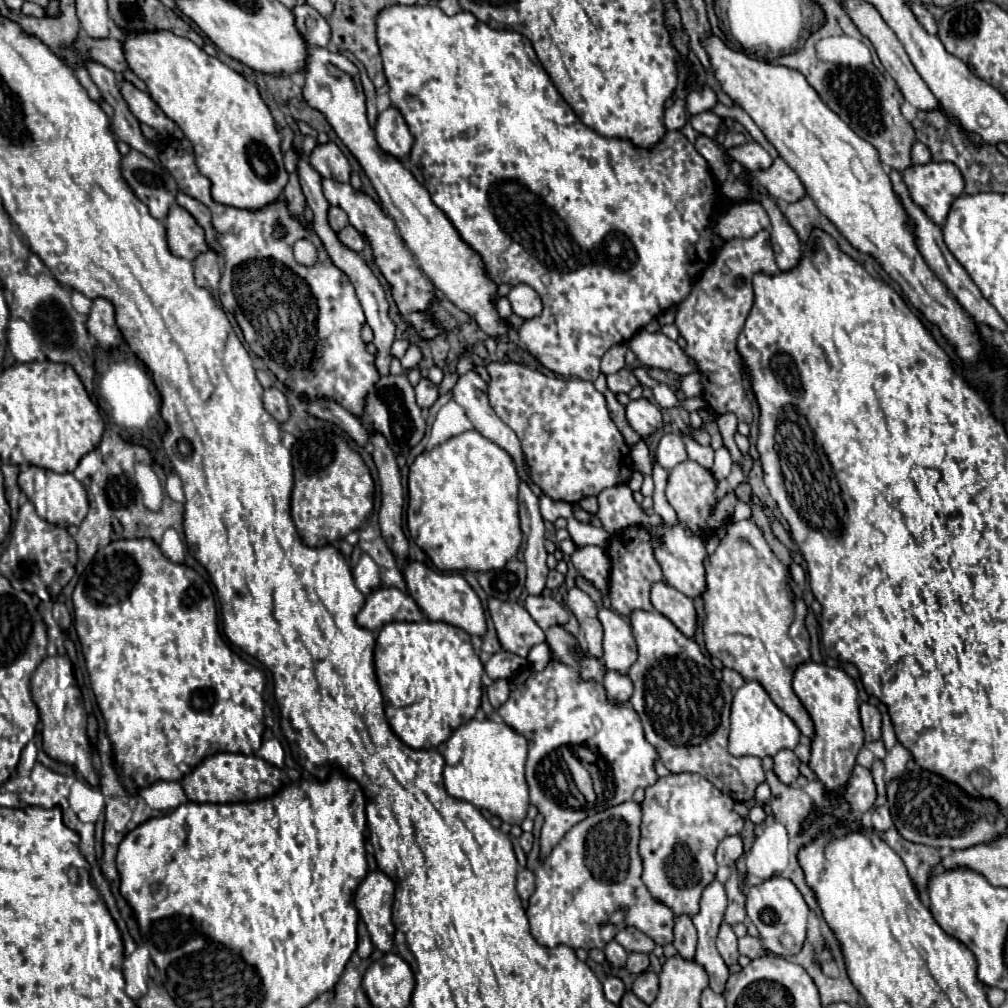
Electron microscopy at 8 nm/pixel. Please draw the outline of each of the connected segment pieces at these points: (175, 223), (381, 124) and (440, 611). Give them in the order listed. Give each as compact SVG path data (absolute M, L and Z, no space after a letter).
M178 204L170 208L170 214L166 218L166 230L170 252L178 258L194 262L198 254L208 250L202 226L198 226L198 222L190 216L190 212L178 208Z
M388 106L384 112L378 114L374 132L376 132L376 140L384 152L388 152L396 158L408 158L410 148L414 144L414 136L410 134L406 120L394 106Z
M410 560L404 566L404 578L406 578L406 584L408 584L410 596L416 600L418 608L422 610L422 614L428 620L454 624L456 628L466 630L470 636L482 638L486 634L486 618L484 618L482 604L480 604L476 592L470 588L470 584L464 580L464 576L436 572L422 562Z

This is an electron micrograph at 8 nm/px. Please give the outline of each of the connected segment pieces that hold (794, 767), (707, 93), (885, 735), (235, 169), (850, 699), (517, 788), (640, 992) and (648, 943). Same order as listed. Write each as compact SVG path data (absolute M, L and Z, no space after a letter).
M780 750L774 756L774 772L784 784L792 784L800 776L800 760L792 750Z
M710 88L690 90L688 96L686 96L686 110L690 114L698 114L698 112L712 110L714 104L716 104L716 94Z
M884 718L884 722L882 722L882 740L884 740L886 750L890 750L890 748L898 742L898 738L896 738L896 734L894 734L894 728L892 728L890 718Z
M144 32L142 36L126 36L124 48L130 70L146 82L152 100L162 108L162 112L166 112L170 120L178 124L184 136L192 142L198 172L210 180L210 194L218 204L260 210L280 200L288 182L288 172L284 168L280 150L280 132L270 108L260 98L258 88L252 82L222 64L216 56L208 56L192 40L174 36L174 32Z
M804 662L796 668L794 672L794 680L792 680L794 692L800 698L800 702L804 704L804 708L808 710L808 714L814 720L814 728L816 728L816 736L812 740L812 758L810 758L810 768L818 774L818 780L824 784L826 790L840 790L846 786L846 780L856 764L856 754L860 752L860 748L864 746L864 730L860 724L860 714L858 714L858 688L856 682L840 668L830 668L826 664L818 664L818 662Z
M468 720L436 750L442 752L446 760L444 784L450 796L466 800L476 808L486 808L490 814L508 824L522 824L530 804L528 786L524 780L524 762L528 750L524 736L518 736L518 732L504 722Z
M642 972L636 978L636 982L632 986L632 992L646 1004L654 1002L654 998L658 994L658 976L654 972Z
M622 928L618 934L616 934L616 942L620 946L624 946L626 952L644 952L644 954L650 954L654 950L654 940L650 940L644 932L638 932L636 928Z

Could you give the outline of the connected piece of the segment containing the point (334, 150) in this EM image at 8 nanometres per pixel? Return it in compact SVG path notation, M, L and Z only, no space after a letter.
M334 142L316 144L308 156L310 166L322 178L334 178L338 182L350 182L350 164L342 150Z

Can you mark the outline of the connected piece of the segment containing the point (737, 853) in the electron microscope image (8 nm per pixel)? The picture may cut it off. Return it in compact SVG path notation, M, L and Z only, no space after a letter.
M728 836L720 842L720 846L716 850L716 862L718 862L718 866L728 866L728 864L736 862L742 854L744 854L742 838L740 836Z

